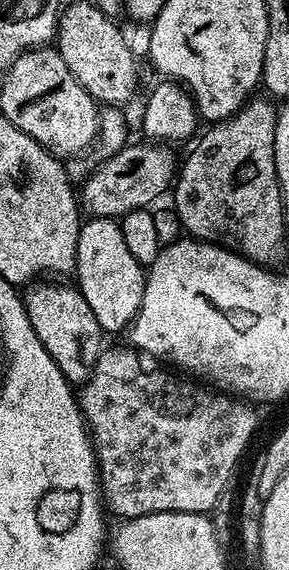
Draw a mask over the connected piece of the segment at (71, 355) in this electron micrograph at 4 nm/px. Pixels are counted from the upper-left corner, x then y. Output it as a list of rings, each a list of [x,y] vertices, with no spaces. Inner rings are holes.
[[[40,281],[29,286],[22,295],[24,308],[30,317],[30,325],[34,325],[34,333],[38,333],[38,341],[42,341],[46,353],[50,353],[58,369],[62,369],[69,383],[83,385],[92,376],[100,356],[102,332],[80,290],[72,285],[63,287],[60,283],[63,282]]]

